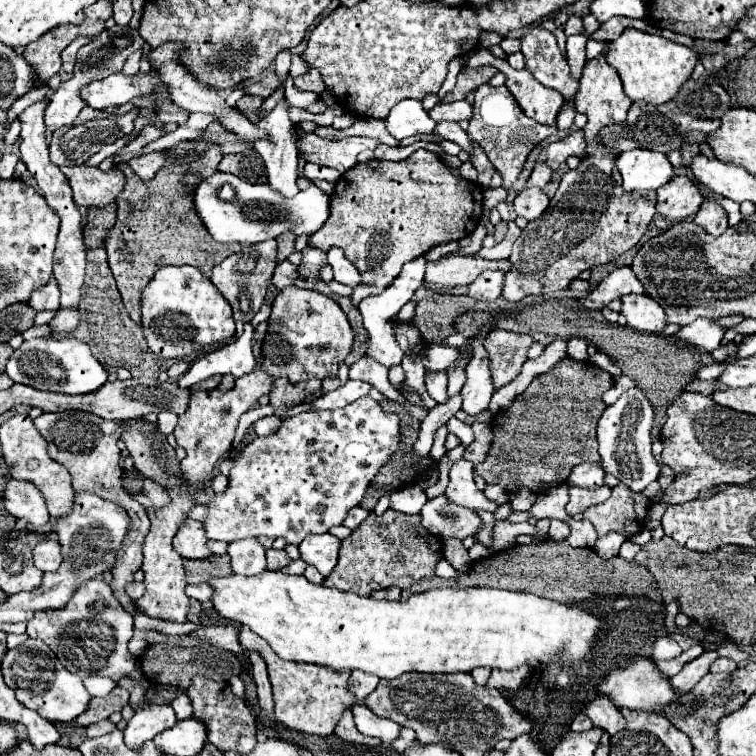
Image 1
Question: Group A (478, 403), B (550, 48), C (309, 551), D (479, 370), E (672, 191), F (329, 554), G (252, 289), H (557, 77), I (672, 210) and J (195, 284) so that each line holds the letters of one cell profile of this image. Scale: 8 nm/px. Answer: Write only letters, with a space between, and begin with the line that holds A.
A D
B H
C F
E I
G
J

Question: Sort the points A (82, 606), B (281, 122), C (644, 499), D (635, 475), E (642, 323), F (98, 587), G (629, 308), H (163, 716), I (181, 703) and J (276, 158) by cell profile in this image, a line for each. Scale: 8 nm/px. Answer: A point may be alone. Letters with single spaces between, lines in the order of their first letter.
A F
B J
C
D
E G
H
I

